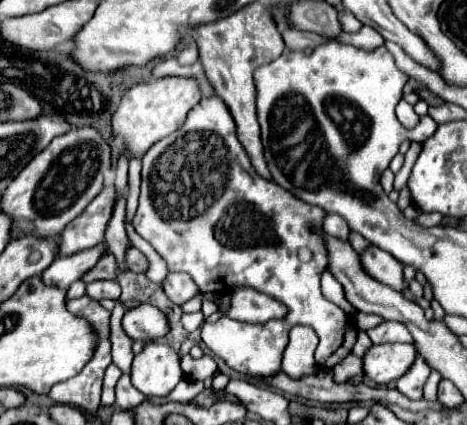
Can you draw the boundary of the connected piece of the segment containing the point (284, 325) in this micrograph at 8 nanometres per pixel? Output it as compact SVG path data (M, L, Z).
M209 97L201 99L189 111L185 123L175 133L161 139L143 155L141 195L133 227L167 261L169 271L189 273L201 291L211 291L215 287L221 289L221 285L225 291L251 287L287 307L287 315L283 319L264 324L241 323L225 315L215 323L201 325L203 343L231 369L251 377L267 377L279 371L281 355L289 341L289 331L295 325L307 325L317 333L319 345L315 351L315 361L319 367L333 369L339 365L351 353L357 341L359 329L351 323L341 307L325 299L321 293L319 279L327 267L327 243L319 235L319 229L323 227L325 215L327 211L295 199L295 195L279 187L275 181L257 175L257 171L251 167L247 151L237 139L235 123L227 105L217 97Z

